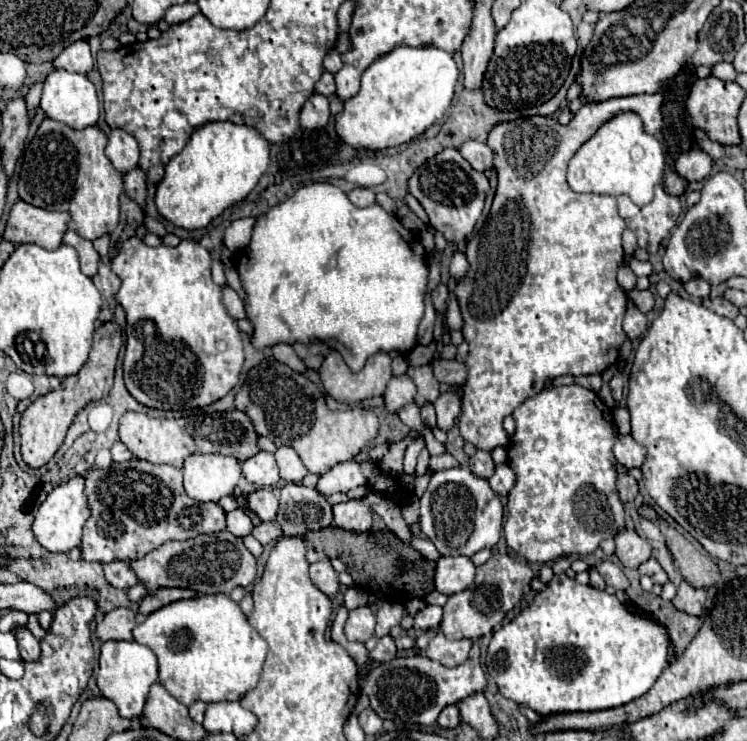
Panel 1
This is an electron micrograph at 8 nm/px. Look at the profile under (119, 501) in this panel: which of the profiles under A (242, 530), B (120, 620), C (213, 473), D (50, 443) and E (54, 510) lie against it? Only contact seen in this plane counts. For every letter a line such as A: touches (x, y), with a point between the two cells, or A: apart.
A: touches (225, 521)
B: apart
C: touches (189, 495)
D: apart
E: touches (88, 508)

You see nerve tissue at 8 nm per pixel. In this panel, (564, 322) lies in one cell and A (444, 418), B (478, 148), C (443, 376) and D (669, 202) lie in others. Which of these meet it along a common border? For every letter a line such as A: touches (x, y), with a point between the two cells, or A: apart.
A: touches (460, 405)
B: touches (492, 153)
C: touches (466, 375)
D: touches (619, 212)

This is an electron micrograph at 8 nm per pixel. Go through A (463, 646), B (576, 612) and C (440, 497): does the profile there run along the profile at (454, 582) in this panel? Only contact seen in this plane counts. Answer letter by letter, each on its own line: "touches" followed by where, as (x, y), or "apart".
A: apart
B: apart
C: touches (457, 555)

